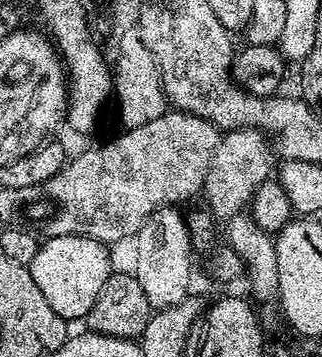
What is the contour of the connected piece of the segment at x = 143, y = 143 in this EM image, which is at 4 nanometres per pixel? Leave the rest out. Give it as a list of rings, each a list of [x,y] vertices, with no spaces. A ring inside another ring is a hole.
[[[177,109],[151,119],[140,127],[124,129],[122,133],[120,138],[115,138],[104,146],[81,151],[45,183],[48,194],[46,197],[53,203],[49,217],[41,226],[47,238],[84,234],[86,238],[104,244],[123,242],[126,238],[134,239],[136,232],[143,227],[153,211],[179,204],[175,202],[183,202],[202,191],[209,164],[213,160],[213,152],[221,137],[219,127],[209,120]]]

